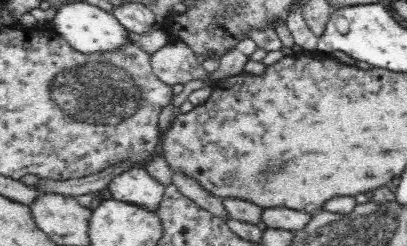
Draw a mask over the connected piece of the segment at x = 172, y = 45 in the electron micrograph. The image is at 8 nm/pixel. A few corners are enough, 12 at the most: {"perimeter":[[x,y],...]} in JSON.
{"perimeter":[[171,40],[151,55],[153,73],[167,85],[205,79],[197,54]]}

